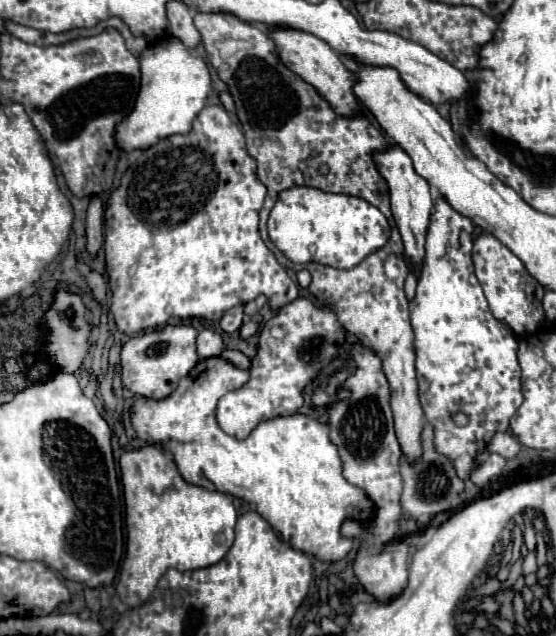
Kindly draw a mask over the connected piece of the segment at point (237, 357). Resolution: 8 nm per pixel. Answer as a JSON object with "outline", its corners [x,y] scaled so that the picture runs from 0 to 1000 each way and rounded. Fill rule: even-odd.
{"outline":[[[405,549],[405,552],[397,555],[397,561],[408,564],[412,571],[419,571],[419,574],[430,577],[430,580],[448,580],[448,577],[451,577],[451,564],[448,564],[444,558],[437,558],[433,552],[426,552],[426,549]]]}

